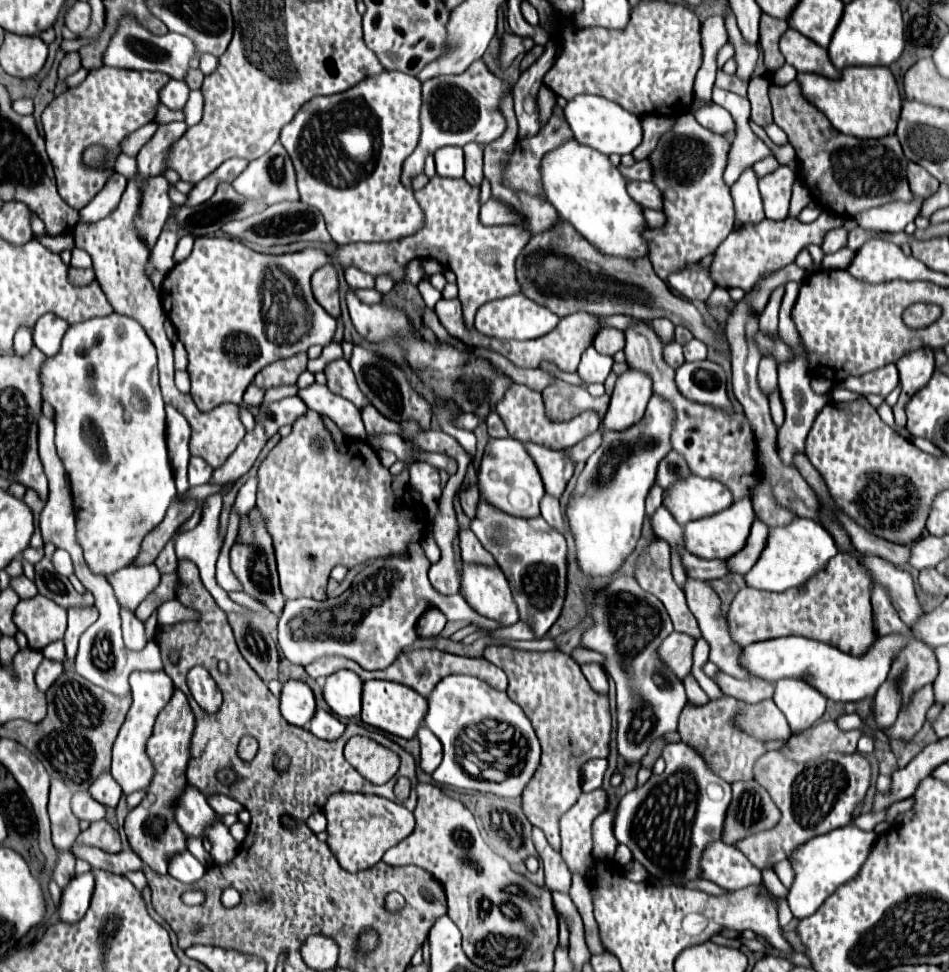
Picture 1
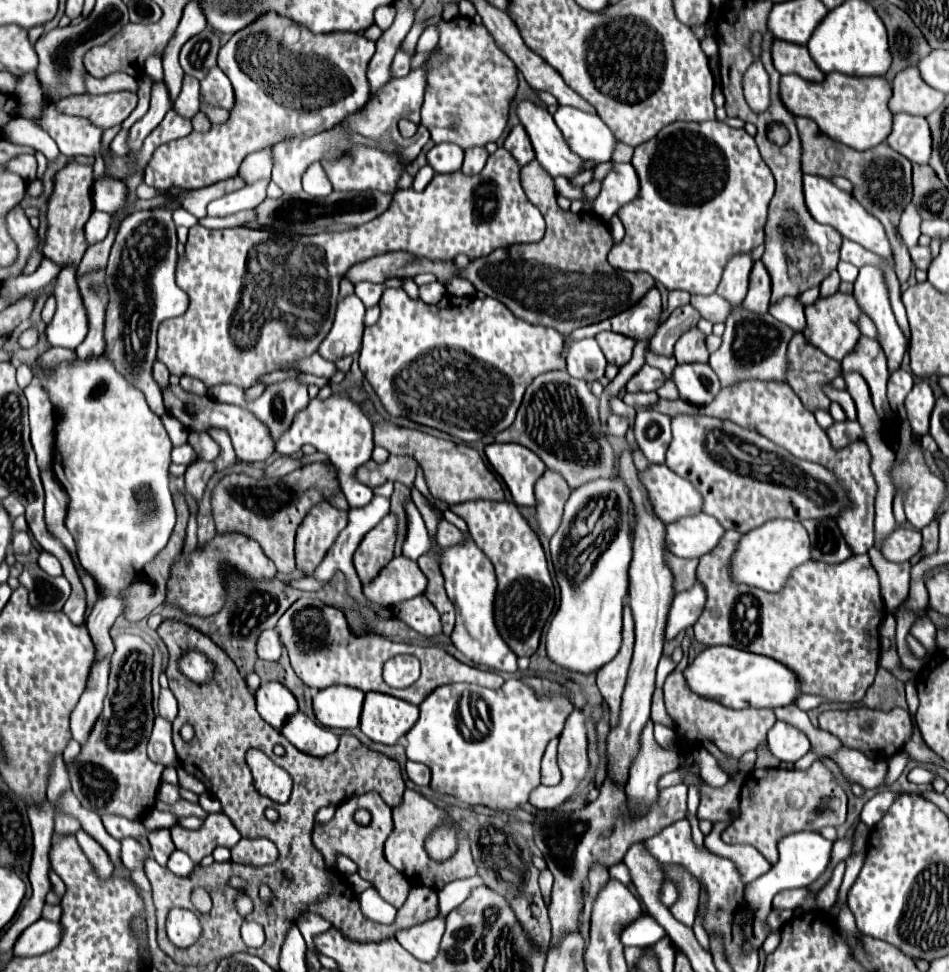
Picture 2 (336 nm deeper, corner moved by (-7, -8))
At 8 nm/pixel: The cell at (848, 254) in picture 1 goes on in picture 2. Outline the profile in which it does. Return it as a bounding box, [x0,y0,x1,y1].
[838,262,858,282]

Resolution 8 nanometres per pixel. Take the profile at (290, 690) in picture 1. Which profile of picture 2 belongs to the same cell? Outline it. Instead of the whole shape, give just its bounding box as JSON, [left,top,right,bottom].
[254,682,298,730]

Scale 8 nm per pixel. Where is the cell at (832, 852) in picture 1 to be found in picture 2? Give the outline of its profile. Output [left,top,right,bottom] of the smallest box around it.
[744,832,832,950]

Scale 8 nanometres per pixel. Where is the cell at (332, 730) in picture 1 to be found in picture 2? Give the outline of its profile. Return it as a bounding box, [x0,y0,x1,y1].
[280,712,338,756]

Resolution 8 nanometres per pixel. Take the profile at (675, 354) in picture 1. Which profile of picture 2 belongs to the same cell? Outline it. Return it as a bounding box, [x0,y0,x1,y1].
[626,364,664,392]

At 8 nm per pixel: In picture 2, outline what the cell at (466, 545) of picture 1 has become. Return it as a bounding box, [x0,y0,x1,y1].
[436,518,464,548]

